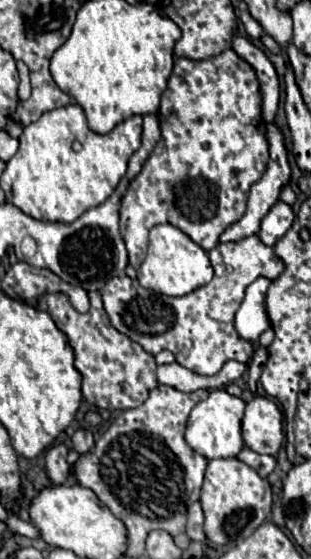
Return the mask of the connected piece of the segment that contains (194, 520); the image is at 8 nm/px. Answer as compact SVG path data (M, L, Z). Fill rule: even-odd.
M193 503L189 507L189 513L187 513L187 535L193 539L193 541L205 541L205 531L203 531L203 523L205 523L205 517L203 517L203 509L201 509L201 503Z

